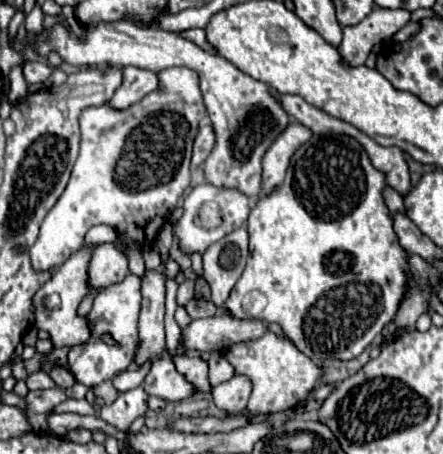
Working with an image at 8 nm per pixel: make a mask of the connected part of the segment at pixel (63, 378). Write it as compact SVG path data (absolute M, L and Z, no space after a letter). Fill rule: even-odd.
M54 368L52 372L50 372L50 376L52 376L52 380L60 386L60 388L70 388L70 386L74 386L76 384L76 380L74 380L74 376L66 370L66 368Z

